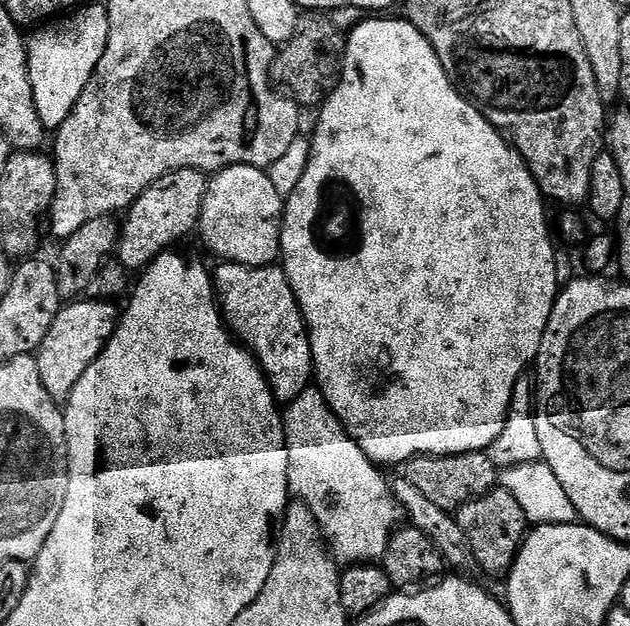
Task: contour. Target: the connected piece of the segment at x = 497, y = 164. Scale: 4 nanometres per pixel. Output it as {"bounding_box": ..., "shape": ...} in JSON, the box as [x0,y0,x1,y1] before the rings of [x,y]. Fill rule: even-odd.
{"bounding_box":[280,17,559,465],"shape":[[[365,17],[356,27],[348,32],[345,44],[345,62],[341,68],[341,78],[337,88],[329,94],[329,98],[321,104],[317,119],[317,128],[311,134],[311,146],[309,149],[309,160],[307,169],[303,169],[303,178],[299,185],[295,185],[293,192],[285,199],[285,217],[281,220],[281,258],[280,262],[285,268],[285,275],[289,278],[293,292],[297,297],[297,303],[301,306],[301,312],[305,315],[305,326],[309,328],[309,340],[313,346],[313,369],[316,382],[319,384],[322,393],[327,397],[329,407],[340,417],[341,423],[345,426],[349,436],[357,442],[357,451],[365,455],[376,465],[385,463],[398,463],[404,465],[411,459],[422,455],[458,455],[459,453],[471,453],[472,451],[488,452],[489,447],[496,438],[503,433],[505,422],[508,419],[509,409],[512,405],[514,393],[517,391],[517,382],[521,375],[526,374],[527,366],[536,360],[543,333],[547,329],[547,321],[551,317],[553,302],[557,299],[559,282],[557,283],[557,251],[553,248],[554,236],[551,234],[551,223],[545,220],[546,200],[543,198],[535,177],[529,172],[529,167],[523,161],[523,157],[517,152],[516,147],[509,142],[506,136],[502,135],[492,123],[485,120],[485,116],[477,110],[476,106],[458,88],[454,80],[449,78],[445,72],[445,66],[437,55],[436,49],[429,44],[427,37],[415,29],[415,25],[404,17],[398,19],[385,19],[389,17]],[[333,175],[341,175],[341,179],[349,179],[353,187],[357,187],[357,195],[365,202],[365,248],[361,255],[353,255],[353,259],[325,259],[317,247],[313,247],[313,215],[317,215],[317,199],[321,199],[321,183],[325,179],[333,179]]]}

